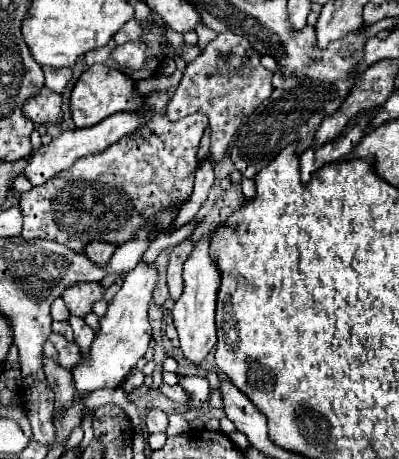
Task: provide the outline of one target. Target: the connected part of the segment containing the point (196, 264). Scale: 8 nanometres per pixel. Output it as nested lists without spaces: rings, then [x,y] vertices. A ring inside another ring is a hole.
[[[214,223],[210,227],[210,231],[206,235],[202,235],[198,239],[198,243],[194,245],[194,251],[190,253],[188,261],[184,263],[182,269],[182,277],[184,277],[184,293],[180,295],[180,299],[176,301],[174,309],[172,309],[172,317],[174,317],[174,325],[178,329],[178,337],[180,337],[180,347],[182,353],[188,361],[202,361],[210,349],[216,345],[216,325],[214,325],[214,313],[216,313],[216,293],[220,287],[220,269],[216,265],[216,261],[210,257],[210,241],[212,241],[212,233],[222,227],[224,223]]]

